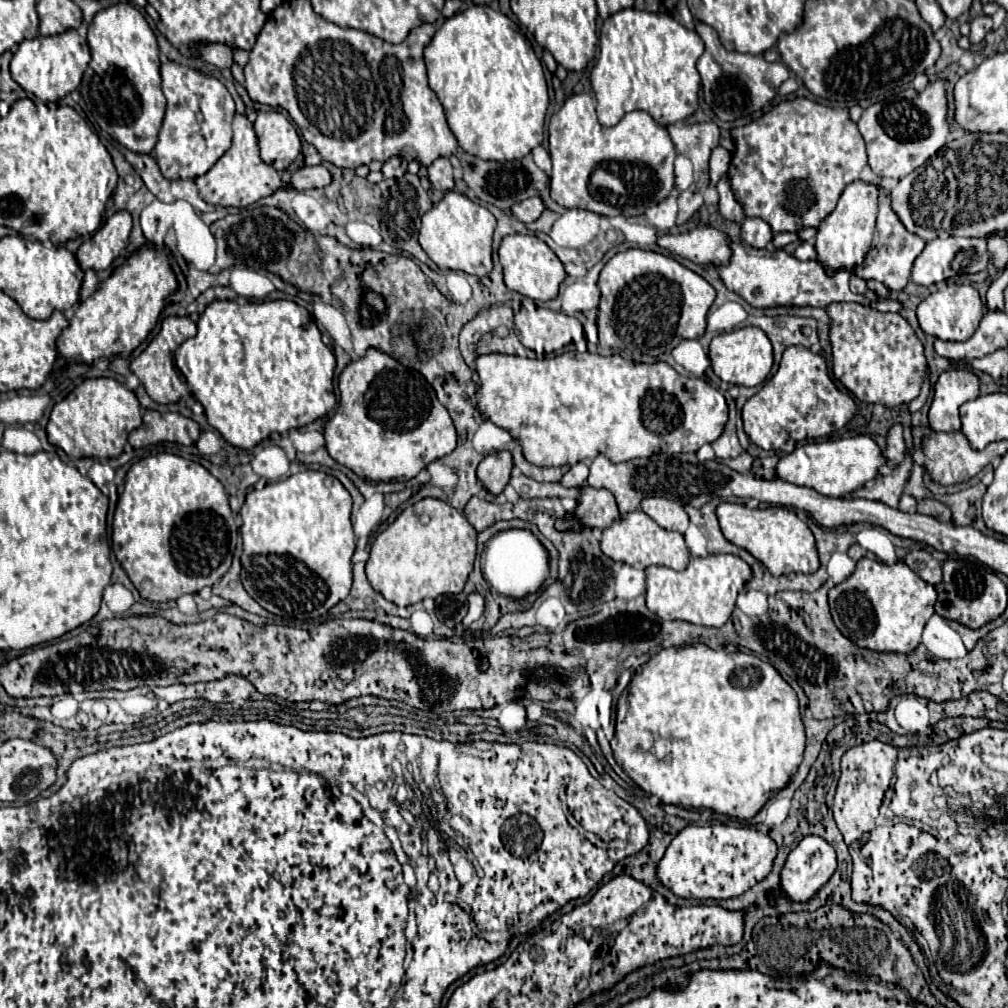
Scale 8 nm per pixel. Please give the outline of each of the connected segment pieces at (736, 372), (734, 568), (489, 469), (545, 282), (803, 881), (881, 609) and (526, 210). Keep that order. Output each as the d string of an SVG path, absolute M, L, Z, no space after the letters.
M745 326L727 334L719 334L709 344L709 360L713 372L729 384L737 386L757 386L761 384L773 366L773 352L767 334L761 328Z
M715 554L705 558L691 558L689 566L681 572L667 566L645 568L647 576L647 608L663 620L685 620L691 624L721 628L733 608L739 590L751 578L751 568L731 554Z
M509 452L487 454L477 466L477 480L487 488L487 492L501 494L509 482L511 468L513 468L513 460Z
M531 234L505 236L499 246L499 262L503 266L505 284L511 290L515 290L527 298L533 298L533 300L543 300L543 302L553 300L559 292L563 278L567 276L557 254L543 240L539 240L537 236L531 236Z
M805 836L797 844L797 848L791 850L787 856L787 862L781 870L781 888L787 892L787 896L793 902L807 902L821 886L827 884L835 868L837 868L837 858L835 858L833 846L821 836Z
M861 558L853 574L829 590L829 608L835 626L855 646L873 652L909 654L921 642L921 632L933 616L937 592L921 580L905 562L893 566Z
M535 196L535 198L527 198L527 200L517 202L517 204L511 206L511 214L513 214L519 222L523 222L523 224L529 224L529 222L537 220L543 210L545 210L545 208L543 208L543 202L541 202L537 196Z

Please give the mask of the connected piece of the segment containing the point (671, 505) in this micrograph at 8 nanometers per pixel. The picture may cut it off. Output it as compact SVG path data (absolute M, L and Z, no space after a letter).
M643 498L641 510L655 520L665 530L685 532L689 526L689 516L683 510L683 504L667 498Z

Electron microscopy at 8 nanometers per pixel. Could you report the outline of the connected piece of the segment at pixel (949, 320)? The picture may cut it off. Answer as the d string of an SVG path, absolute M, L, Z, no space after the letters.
M957 284L945 290L937 290L929 298L925 298L917 308L919 326L925 334L931 334L941 340L959 340L959 342L969 340L973 336L983 314L985 314L985 306L979 298L979 292L969 284Z

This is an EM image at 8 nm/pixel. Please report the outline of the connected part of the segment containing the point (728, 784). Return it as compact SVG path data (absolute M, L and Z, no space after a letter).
M693 644L693 646L679 646L679 648L665 648L657 656L653 656L647 664L643 664L641 672L633 676L633 680L627 686L627 702L619 698L617 702L617 720L615 720L615 760L617 764L625 770L625 774L631 776L631 780L641 786L645 792L659 796L661 802L665 804L675 804L681 808L689 810L713 810L717 814L733 816L739 820L749 820L753 818L763 804L773 798L781 788L787 786L791 776L797 772L801 760L803 760L803 750L805 750L805 732L803 732L803 722L799 714L799 702L795 690L781 678L781 674L769 664L759 660L753 654L745 652L731 652L727 654L725 650L711 650L705 644Z

